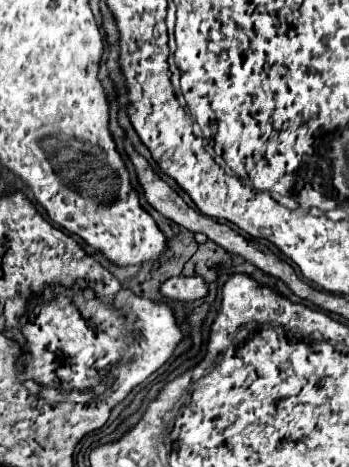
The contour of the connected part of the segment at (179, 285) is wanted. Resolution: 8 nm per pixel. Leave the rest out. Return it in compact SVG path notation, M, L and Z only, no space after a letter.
M177 276L177 278L169 278L161 286L161 294L169 300L193 302L205 298L209 294L209 286L201 276Z

